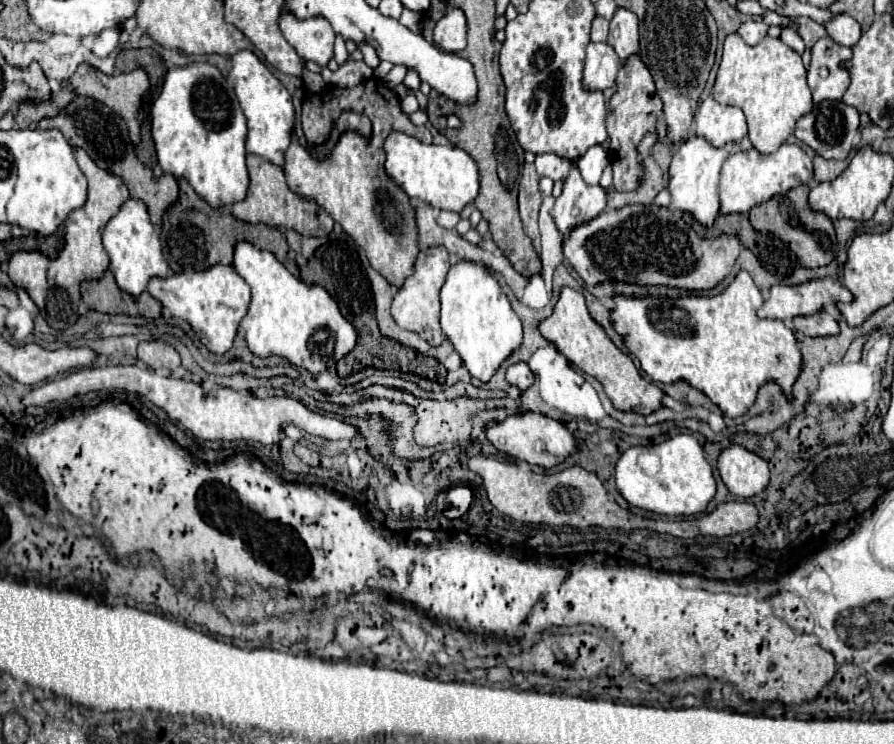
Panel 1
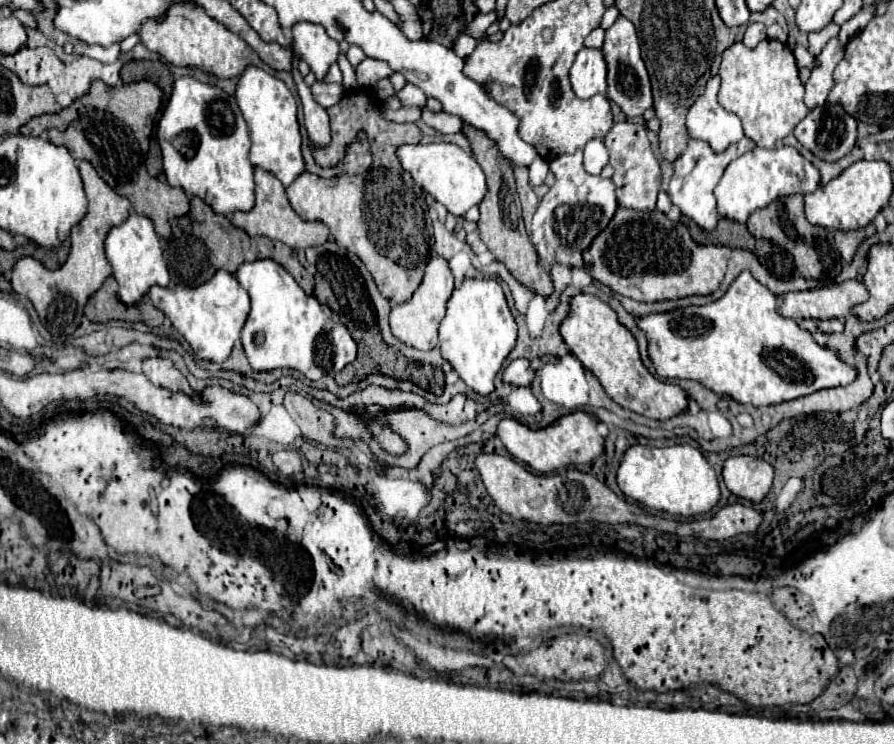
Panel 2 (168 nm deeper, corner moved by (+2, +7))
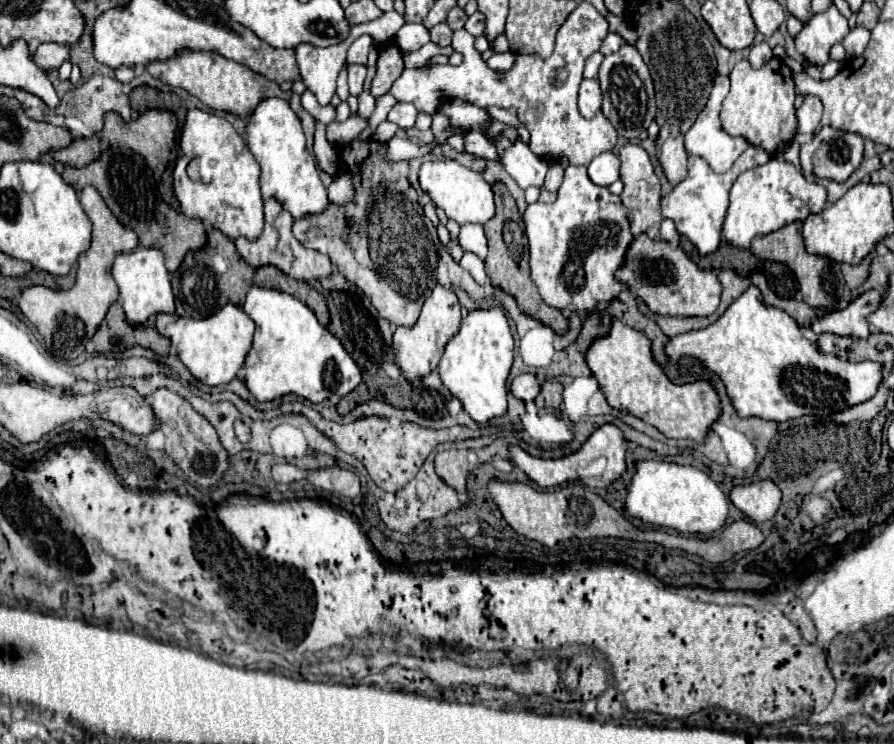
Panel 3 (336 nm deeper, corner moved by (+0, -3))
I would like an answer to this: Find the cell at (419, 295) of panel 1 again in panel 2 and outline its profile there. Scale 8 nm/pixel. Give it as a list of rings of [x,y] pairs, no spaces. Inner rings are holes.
[[[432,252],[424,270],[422,284],[416,288],[410,300],[396,304],[390,312],[392,334],[408,346],[416,346],[418,350],[432,350],[438,344],[438,324],[444,318],[446,300],[448,300],[448,294],[452,294],[452,286],[454,286],[454,276],[450,272],[448,260]]]

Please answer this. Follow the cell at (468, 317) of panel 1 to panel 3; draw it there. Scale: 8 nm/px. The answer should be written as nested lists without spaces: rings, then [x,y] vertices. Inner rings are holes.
[[[500,308],[468,312],[468,316],[462,320],[460,332],[448,342],[438,364],[440,380],[450,394],[462,402],[464,410],[474,422],[486,424],[488,420],[506,414],[506,380],[512,368],[512,356],[514,340],[508,320]]]

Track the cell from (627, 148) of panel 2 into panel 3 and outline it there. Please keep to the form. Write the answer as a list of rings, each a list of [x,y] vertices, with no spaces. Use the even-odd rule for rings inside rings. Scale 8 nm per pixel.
[[[626,144],[620,150],[620,160],[622,160],[622,168],[620,168],[620,178],[624,182],[624,192],[622,192],[622,202],[630,212],[630,222],[632,222],[632,234],[640,236],[640,234],[648,234],[652,240],[658,238],[658,230],[660,230],[660,222],[662,222],[662,214],[660,214],[660,180],[654,174],[652,162],[646,154],[646,150],[638,144]]]

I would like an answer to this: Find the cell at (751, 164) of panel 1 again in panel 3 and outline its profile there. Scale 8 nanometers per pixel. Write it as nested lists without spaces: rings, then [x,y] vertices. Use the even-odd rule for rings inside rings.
[[[770,158],[762,168],[746,170],[738,176],[730,190],[730,208],[722,226],[722,236],[728,244],[748,250],[756,236],[776,232],[792,222],[804,222],[810,214],[820,214],[826,204],[826,188],[808,182],[790,162]]]

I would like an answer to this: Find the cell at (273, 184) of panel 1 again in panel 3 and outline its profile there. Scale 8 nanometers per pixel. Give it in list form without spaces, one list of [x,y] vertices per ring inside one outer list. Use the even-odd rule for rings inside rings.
[[[266,200],[264,202],[264,232],[258,240],[250,242],[246,238],[238,238],[236,240],[236,250],[240,252],[240,256],[252,266],[252,268],[260,268],[266,264],[276,266],[280,272],[284,272],[286,276],[294,278],[294,280],[302,280],[302,282],[316,282],[322,278],[328,278],[332,274],[332,266],[330,266],[330,258],[326,254],[314,252],[310,248],[302,248],[302,244],[298,244],[298,240],[292,234],[292,216],[274,200]]]

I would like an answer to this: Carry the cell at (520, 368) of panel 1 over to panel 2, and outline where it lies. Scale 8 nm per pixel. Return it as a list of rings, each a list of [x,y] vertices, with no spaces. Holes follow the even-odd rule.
[[[526,358],[512,360],[506,366],[502,378],[504,378],[504,382],[514,384],[514,386],[530,386],[530,382],[534,378],[534,370],[530,368],[530,360],[526,360]]]

